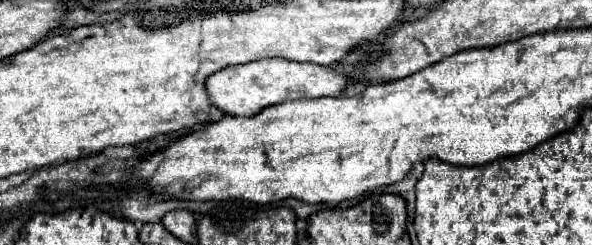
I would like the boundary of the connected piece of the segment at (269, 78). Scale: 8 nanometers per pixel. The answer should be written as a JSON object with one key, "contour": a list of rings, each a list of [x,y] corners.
{"contour":[[[262,59],[246,65],[224,67],[206,79],[206,93],[214,107],[228,115],[256,115],[268,105],[278,105],[288,99],[306,97],[338,97],[348,83],[348,77],[324,65],[296,63],[286,59]]]}

